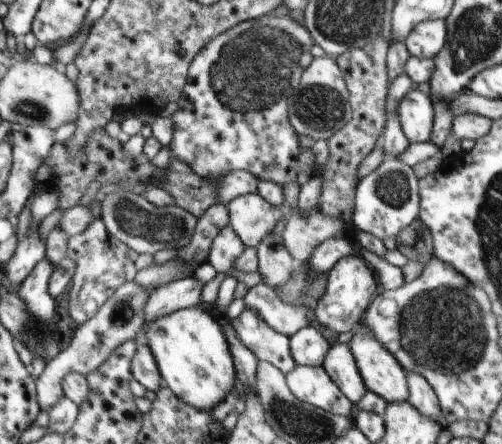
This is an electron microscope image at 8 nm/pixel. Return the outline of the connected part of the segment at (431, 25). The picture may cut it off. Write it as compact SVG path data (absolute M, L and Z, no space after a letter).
M445 19L421 21L404 40L411 57L431 58L443 50L447 42Z

